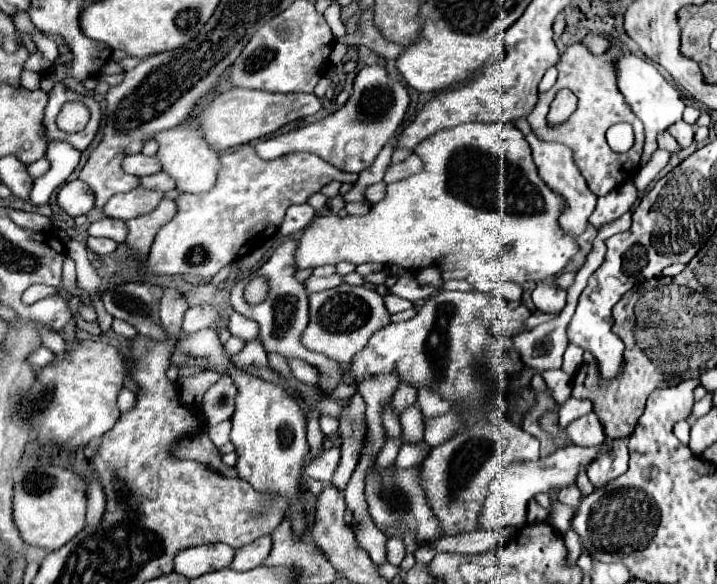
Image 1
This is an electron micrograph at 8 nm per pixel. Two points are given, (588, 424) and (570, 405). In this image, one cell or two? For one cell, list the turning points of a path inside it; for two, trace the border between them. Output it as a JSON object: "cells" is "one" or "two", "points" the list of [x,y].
{"cells":"two","points":[[564,430],[569,426],[569,423],[575,422],[575,419],[578,419],[583,415],[587,415],[587,413],[593,411]]}

